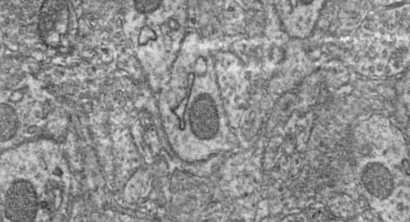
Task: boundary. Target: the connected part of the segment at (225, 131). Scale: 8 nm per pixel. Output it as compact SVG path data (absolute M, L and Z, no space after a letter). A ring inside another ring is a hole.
M187 32L172 64L169 81L156 95L162 127L174 152L186 162L206 160L217 153L241 151L238 138L228 125L216 80L213 54L199 32Z

